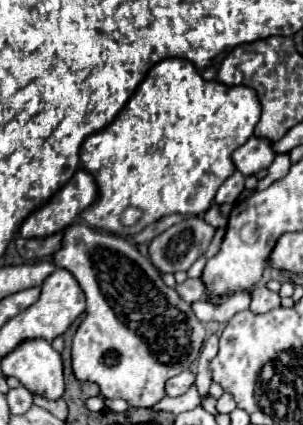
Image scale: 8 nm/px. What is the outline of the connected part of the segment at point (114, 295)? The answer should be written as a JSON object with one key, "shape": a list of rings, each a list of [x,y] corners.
{"shape":[[[73,224],[65,230],[63,246],[55,252],[53,262],[59,268],[69,270],[87,296],[85,320],[79,324],[71,348],[75,376],[81,382],[95,382],[105,398],[123,398],[129,406],[151,408],[165,396],[165,382],[183,370],[189,370],[201,352],[205,328],[195,318],[191,306],[183,302],[173,288],[165,286],[153,264],[137,246],[121,236],[93,230],[87,224]]]}

